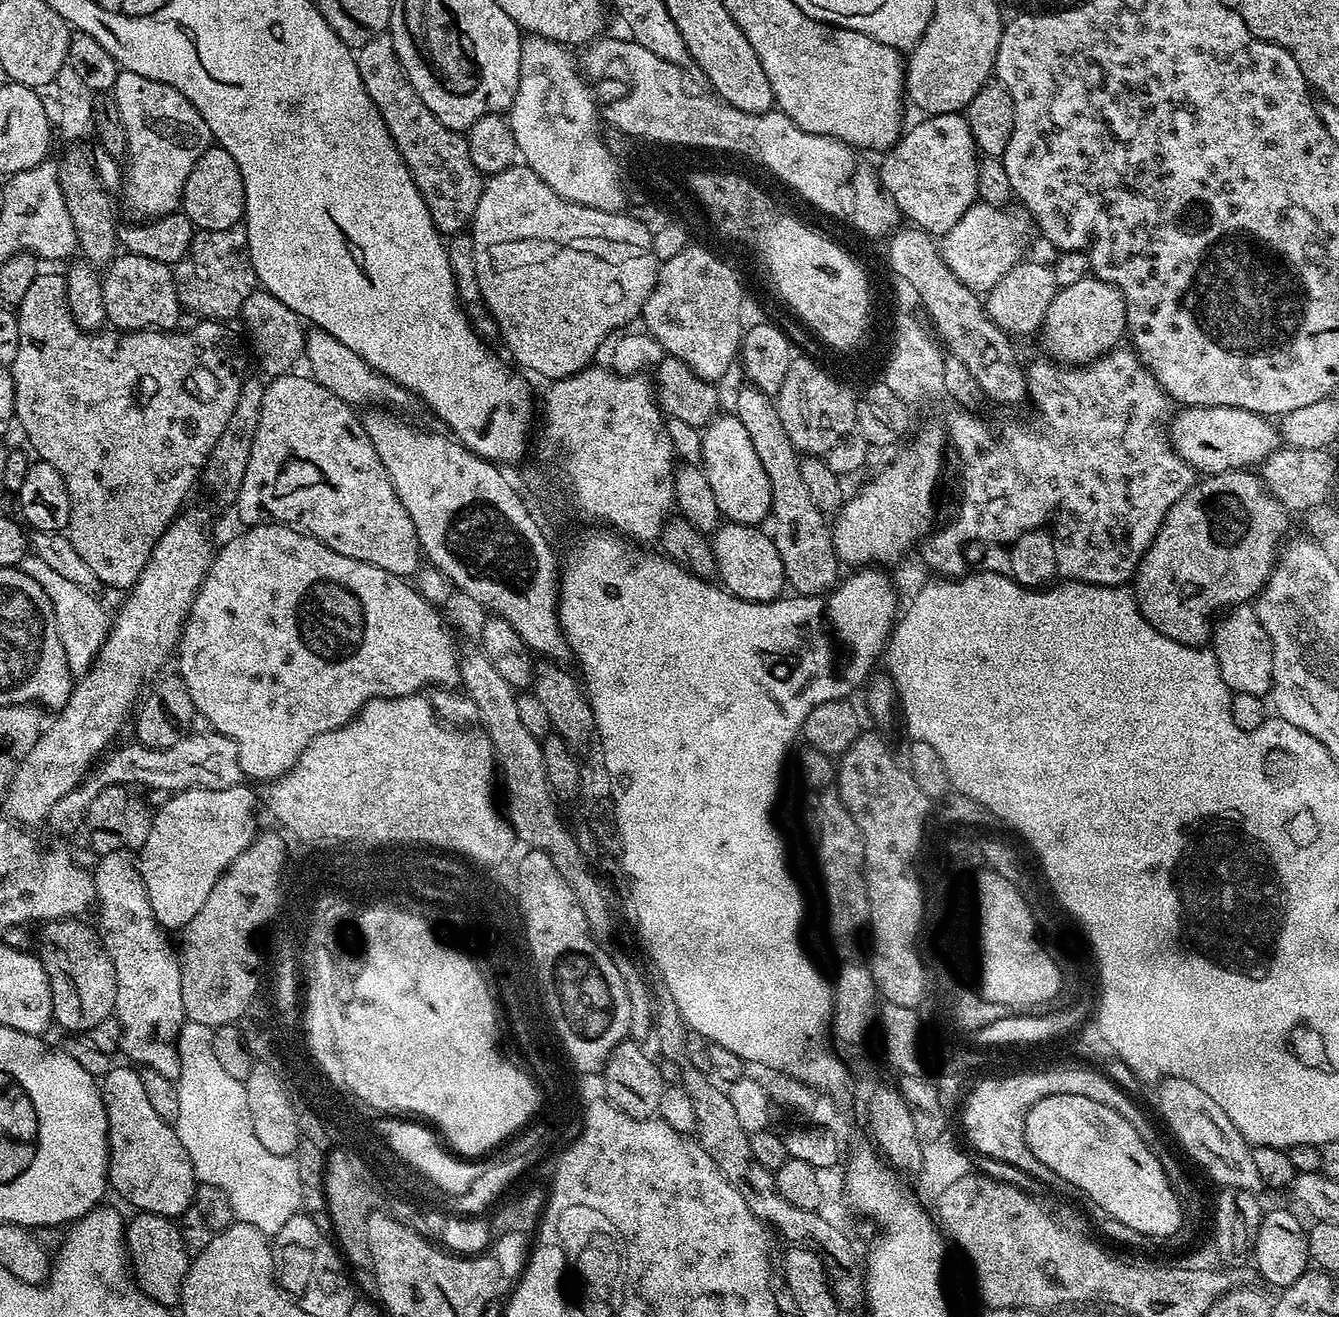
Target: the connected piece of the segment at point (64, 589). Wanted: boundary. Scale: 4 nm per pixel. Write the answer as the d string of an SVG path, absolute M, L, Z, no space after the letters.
M29 554L20 563L21 571L30 575L44 590L55 608L55 618L58 622L59 637L62 648L66 651L67 665L73 677L79 678L92 668L97 656L100 654L101 646L104 645L108 636L110 618L106 616L103 606L92 596L89 589L78 586L53 571L40 557Z

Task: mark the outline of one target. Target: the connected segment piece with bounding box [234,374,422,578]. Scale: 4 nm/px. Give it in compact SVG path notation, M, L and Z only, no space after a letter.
M285 374L267 381L254 446L234 505L241 525L261 523L261 508L268 512L269 521L307 532L330 550L346 554L346 558L373 564L395 576L411 577L422 564L420 539L406 506L398 502L390 474L386 474L386 466L382 466L382 458L378 458L378 450L374 450L374 442L366 434L363 419L353 405L338 398L338 394L330 394L311 375L296 375Z

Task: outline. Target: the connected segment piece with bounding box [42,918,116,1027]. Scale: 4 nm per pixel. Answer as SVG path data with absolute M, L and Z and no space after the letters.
M61 918L47 921L44 928L42 956L52 956L56 964L64 960L64 976L72 980L72 992L80 1000L80 1012L92 1020L92 1027L113 1015L116 1007L116 975L112 960L101 944L95 927L83 924L80 918Z

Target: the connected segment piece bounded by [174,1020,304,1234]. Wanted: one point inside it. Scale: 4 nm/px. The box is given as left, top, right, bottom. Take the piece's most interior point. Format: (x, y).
(213, 1122)

